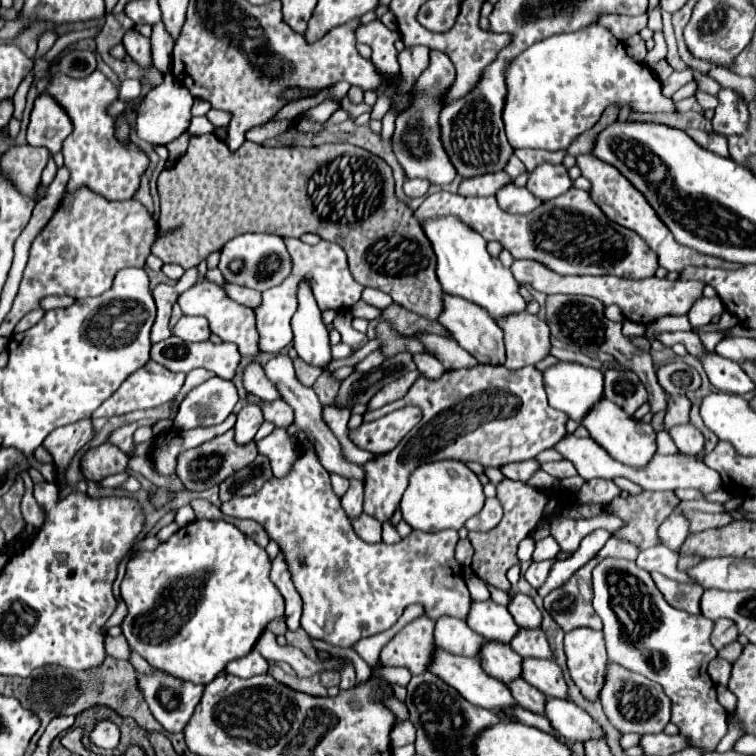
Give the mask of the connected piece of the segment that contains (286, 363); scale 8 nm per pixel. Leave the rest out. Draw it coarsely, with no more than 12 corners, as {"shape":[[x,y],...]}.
{"shape":[[292,358],[264,366],[294,424],[308,434],[328,472],[364,480],[364,468],[342,456],[312,388],[296,378]]}

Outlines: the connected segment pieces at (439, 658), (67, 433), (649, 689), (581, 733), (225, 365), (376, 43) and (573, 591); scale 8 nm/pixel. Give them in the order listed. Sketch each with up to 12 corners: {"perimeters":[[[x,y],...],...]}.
{"perimeters":[[[440,648],[432,674],[468,702],[516,724],[516,700],[476,658]],[[90,420],[50,432],[44,448],[58,466],[58,482],[76,450],[92,438]],[[608,664],[600,702],[626,732],[660,734],[672,702],[660,684]],[[546,700],[546,716],[566,742],[606,738],[570,700]],[[156,342],[150,358],[170,372],[206,368],[232,380],[236,344]],[[380,20],[356,28],[356,40],[374,52],[380,74],[400,72],[394,40],[398,32]],[[594,562],[582,566],[572,578],[544,598],[546,612],[564,632],[580,626],[602,630],[590,594]]]}

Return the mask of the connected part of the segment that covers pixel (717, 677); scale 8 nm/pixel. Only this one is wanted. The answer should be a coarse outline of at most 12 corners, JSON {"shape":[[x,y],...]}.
{"shape":[[714,658],[708,674],[714,684],[726,686],[730,666],[722,658]]}

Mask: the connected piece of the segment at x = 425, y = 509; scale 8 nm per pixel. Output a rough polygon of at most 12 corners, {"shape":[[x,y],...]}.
{"shape":[[458,460],[418,466],[402,496],[422,532],[460,530],[484,506]]}

